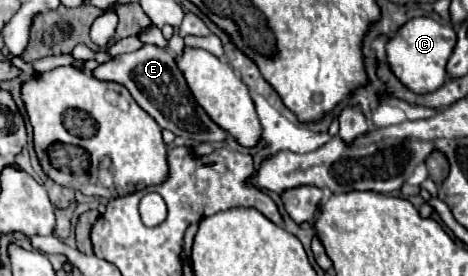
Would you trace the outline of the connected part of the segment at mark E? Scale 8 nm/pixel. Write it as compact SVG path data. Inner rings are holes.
M145 45L133 53L117 55L109 63L99 65L93 75L103 81L115 81L129 89L133 99L139 103L141 109L145 109L163 129L173 131L177 137L183 137L187 141L195 143L223 143L227 139L225 129L221 129L207 113L201 109L201 105L193 99L183 73L179 71L175 57L169 55L165 49L159 49L155 45Z

